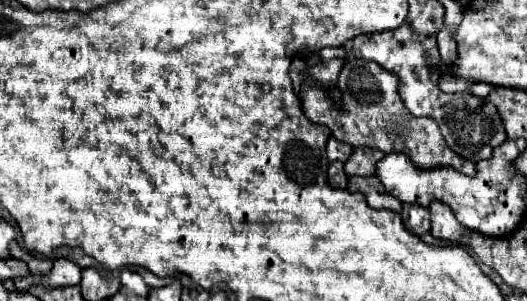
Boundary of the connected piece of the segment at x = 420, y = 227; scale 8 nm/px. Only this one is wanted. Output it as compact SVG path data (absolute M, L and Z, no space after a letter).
M403 205L401 219L403 219L405 227L407 227L411 233L415 233L415 235L429 233L429 209L427 209L427 207Z

